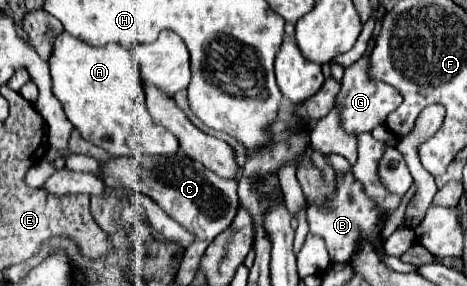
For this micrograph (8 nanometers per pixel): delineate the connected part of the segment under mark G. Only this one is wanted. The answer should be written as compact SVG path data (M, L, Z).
M362 56L356 64L352 64L342 78L342 88L338 94L340 100L340 114L342 114L342 126L350 134L360 134L372 131L376 126L384 124L386 116L402 104L402 94L388 86L388 84L374 84L366 78L366 62L368 58Z

